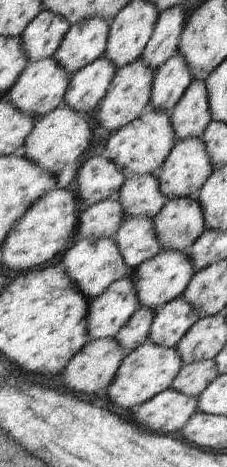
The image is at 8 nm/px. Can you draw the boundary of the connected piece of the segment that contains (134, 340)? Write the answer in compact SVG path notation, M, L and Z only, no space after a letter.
M139 307L131 318L119 329L114 339L125 352L135 350L148 341L148 332L153 320L154 310Z

